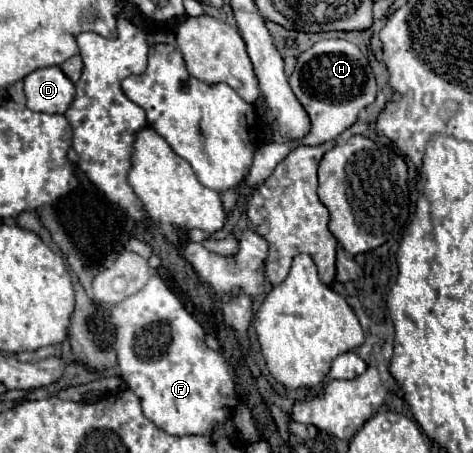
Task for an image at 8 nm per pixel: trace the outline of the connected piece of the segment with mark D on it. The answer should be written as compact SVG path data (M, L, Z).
M43 67L23 79L27 107L41 113L65 113L75 97L75 85L57 67Z

